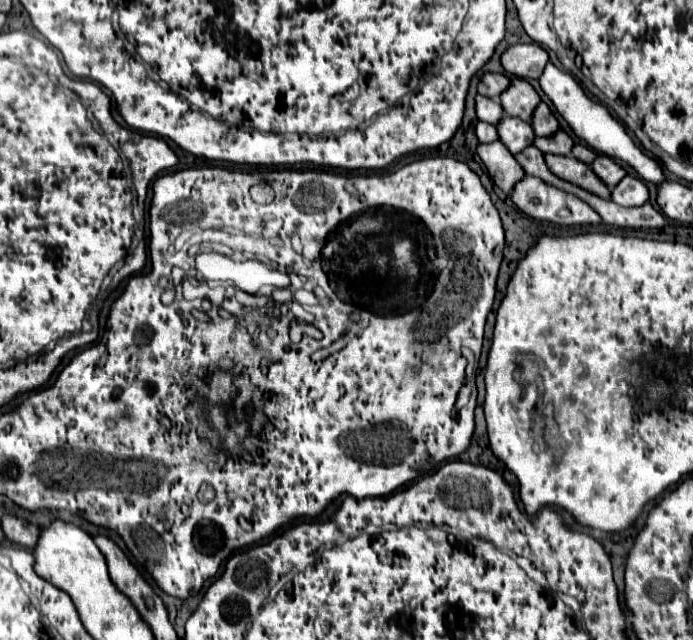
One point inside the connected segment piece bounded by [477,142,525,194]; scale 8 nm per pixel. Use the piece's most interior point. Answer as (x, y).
(502, 167)

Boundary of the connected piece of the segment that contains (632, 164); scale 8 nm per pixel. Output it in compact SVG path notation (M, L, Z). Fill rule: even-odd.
M551 62L545 66L541 78L539 78L539 84L541 84L541 90L545 92L545 96L553 102L555 110L563 116L563 120L569 124L569 128L581 138L585 140L595 152L599 154L605 154L609 158L615 158L623 164L627 164L629 168L633 168L639 178L643 180L649 180L649 182L655 182L655 184L661 184L665 178L663 178L663 172L659 168L659 164L647 156L633 140L631 136L625 132L623 124L619 124L611 114L609 110L599 104L599 102L593 102L591 98L585 96L583 88L579 86L579 82L569 74L569 72L563 72L559 68L555 68Z

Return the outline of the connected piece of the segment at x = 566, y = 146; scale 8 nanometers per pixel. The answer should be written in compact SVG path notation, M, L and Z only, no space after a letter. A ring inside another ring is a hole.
M557 130L553 136L547 136L547 138L535 138L533 140L533 146L539 148L541 152L545 154L571 154L571 148L573 148L573 140L569 138L567 132L563 130Z

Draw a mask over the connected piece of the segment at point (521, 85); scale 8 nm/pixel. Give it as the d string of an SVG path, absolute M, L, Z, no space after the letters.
M511 76L511 84L499 96L499 100L501 100L501 106L503 106L505 114L517 116L525 122L531 120L533 108L541 102L537 92L533 90L533 86L527 80L521 80L521 78L515 78L515 76Z

